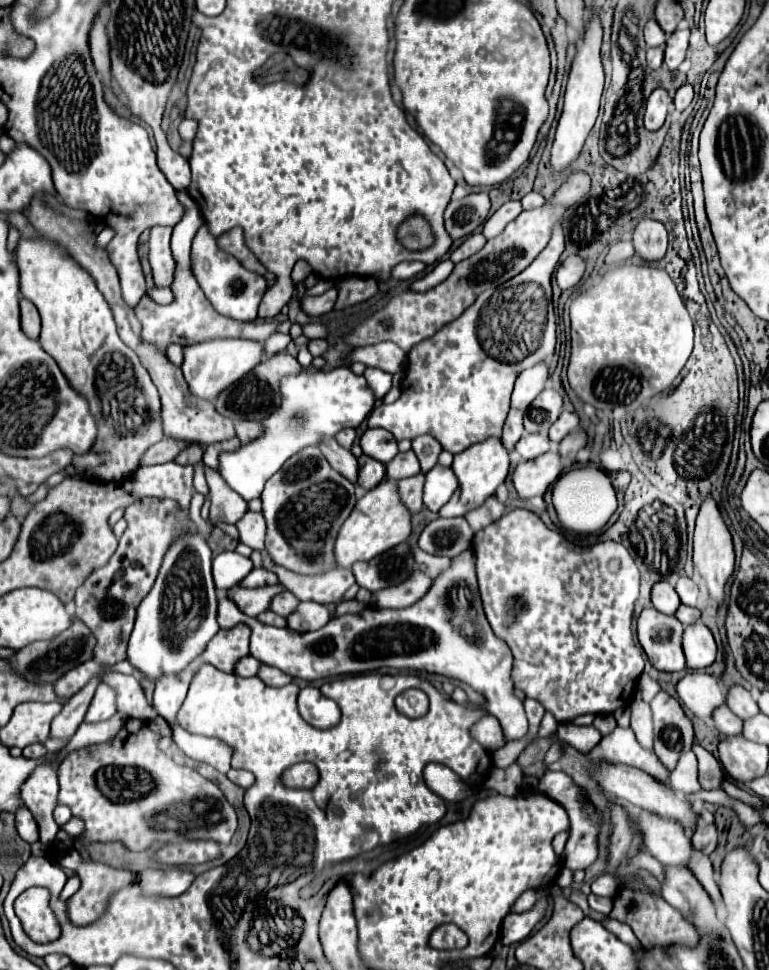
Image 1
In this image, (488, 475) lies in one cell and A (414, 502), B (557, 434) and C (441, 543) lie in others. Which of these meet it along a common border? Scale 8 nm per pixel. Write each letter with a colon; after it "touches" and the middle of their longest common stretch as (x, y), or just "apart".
A: apart
B: apart
C: touches (449, 516)

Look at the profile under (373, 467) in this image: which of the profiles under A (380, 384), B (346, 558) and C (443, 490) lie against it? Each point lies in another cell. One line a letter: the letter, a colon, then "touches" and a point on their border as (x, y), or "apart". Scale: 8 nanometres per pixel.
A: apart
B: touches (376, 485)
C: apart

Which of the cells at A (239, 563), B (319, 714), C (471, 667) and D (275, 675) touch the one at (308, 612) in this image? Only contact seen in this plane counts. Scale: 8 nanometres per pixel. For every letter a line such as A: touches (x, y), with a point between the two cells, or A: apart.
A: apart
B: apart
C: touches (309, 631)
D: apart

